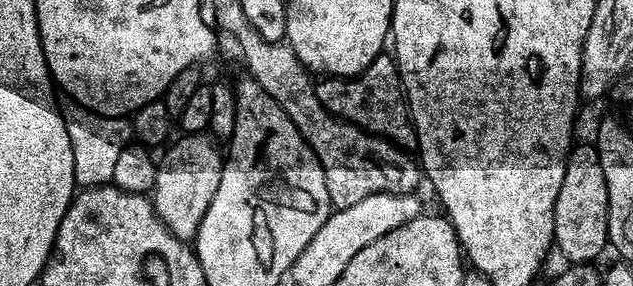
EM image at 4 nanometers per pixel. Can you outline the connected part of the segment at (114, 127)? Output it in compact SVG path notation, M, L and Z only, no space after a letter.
M66 100L60 106L64 128L68 128L68 140L72 140L72 168L74 181L79 187L105 186L113 183L120 152L131 145L135 137L131 119L126 116L97 114L86 105Z

